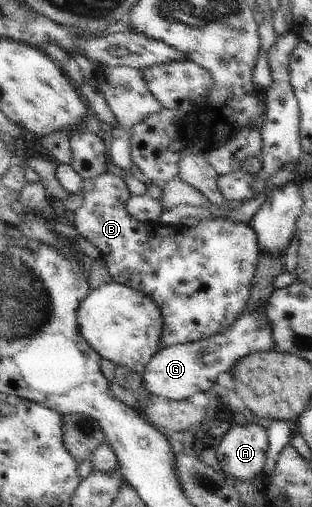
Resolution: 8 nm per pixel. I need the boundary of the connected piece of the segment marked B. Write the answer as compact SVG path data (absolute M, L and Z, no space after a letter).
M112 173L93 179L86 178L83 196L85 203L76 211L74 226L84 239L100 249L114 281L143 292L157 302L165 318L162 348L194 344L222 334L224 330L233 327L249 309L258 267L264 253L261 238L251 223L234 222L229 218L204 220L194 225L190 222L165 225L158 220L140 222L129 213L132 191L128 183Z

